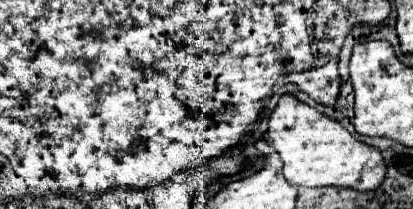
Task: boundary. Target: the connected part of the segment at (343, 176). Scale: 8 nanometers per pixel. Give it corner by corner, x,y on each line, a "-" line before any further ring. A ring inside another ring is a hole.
284,94
272,112
268,138
284,162
286,180
294,186
336,186
372,192
378,190
386,176
384,158
376,148
356,140
344,126
340,126
340,122
326,118
304,102
298,102
292,94

